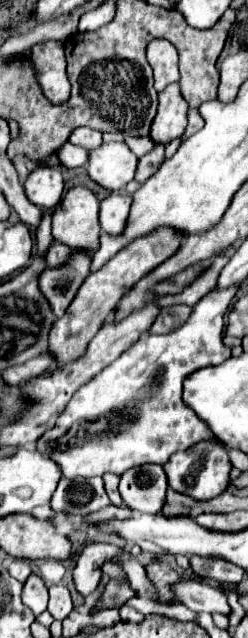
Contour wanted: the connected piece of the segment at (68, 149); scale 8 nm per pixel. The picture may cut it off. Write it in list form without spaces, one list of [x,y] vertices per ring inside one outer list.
[[[63,144],[63,148],[59,148],[57,152],[59,160],[63,166],[67,168],[77,168],[77,166],[85,166],[87,164],[87,150],[75,144]]]

